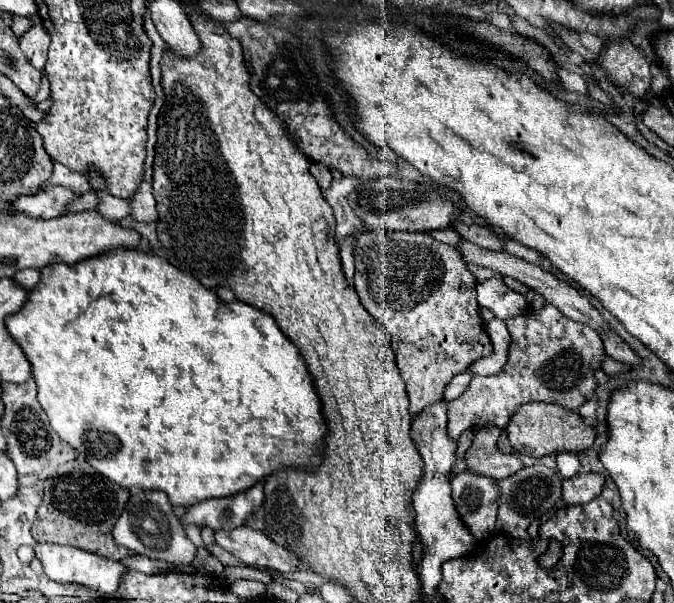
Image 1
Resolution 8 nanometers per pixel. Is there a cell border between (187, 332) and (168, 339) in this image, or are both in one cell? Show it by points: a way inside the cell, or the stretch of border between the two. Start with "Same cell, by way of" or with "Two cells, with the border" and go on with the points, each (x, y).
Same cell, by way of (181, 339)

